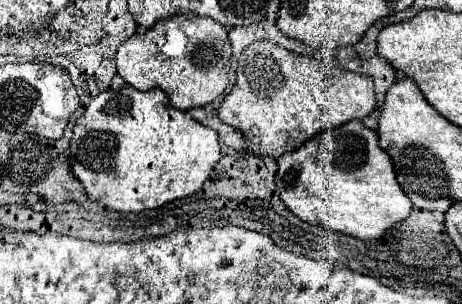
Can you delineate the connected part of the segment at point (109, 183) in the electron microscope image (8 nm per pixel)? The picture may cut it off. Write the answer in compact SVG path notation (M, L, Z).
M124 86L118 92L106 90L98 94L86 106L84 114L80 116L80 120L76 120L74 126L70 160L76 178L82 182L86 194L92 200L116 212L142 212L146 208L160 208L172 200L192 196L196 190L200 190L200 186L220 160L220 144L214 130L190 118L188 112L170 106L168 96L160 88L140 92L132 86Z

